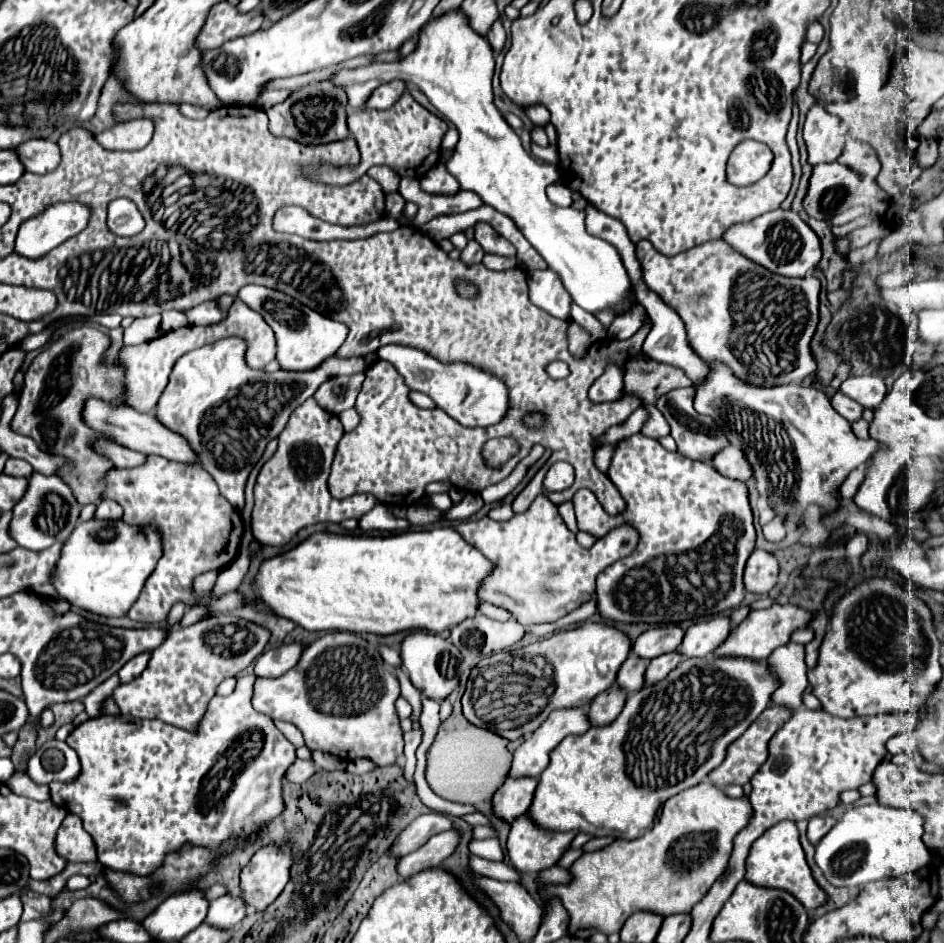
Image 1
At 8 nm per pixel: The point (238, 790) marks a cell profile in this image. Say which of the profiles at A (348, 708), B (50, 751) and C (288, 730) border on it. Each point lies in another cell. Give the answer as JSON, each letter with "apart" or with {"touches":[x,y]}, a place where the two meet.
{"A":{"touches":[254,707]},"B":{"touches":[79,763]},"C":{"touches":[284,735]}}

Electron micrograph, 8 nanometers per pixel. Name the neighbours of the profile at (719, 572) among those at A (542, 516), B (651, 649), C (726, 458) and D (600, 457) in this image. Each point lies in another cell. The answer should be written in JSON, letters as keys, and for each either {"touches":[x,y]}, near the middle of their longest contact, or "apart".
{"A":{"touches":[620,557]},"B":{"touches":[667,623]},"C":{"touches":[721,474]},"D":{"touches":[611,458]}}

